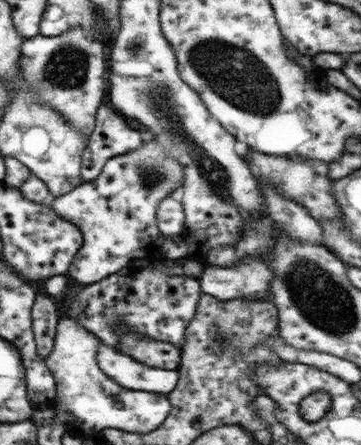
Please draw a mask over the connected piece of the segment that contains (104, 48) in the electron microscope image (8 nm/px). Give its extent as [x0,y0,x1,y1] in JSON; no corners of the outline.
[20,26,109,137]

